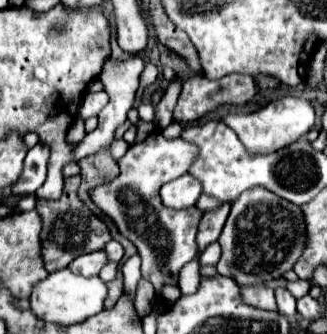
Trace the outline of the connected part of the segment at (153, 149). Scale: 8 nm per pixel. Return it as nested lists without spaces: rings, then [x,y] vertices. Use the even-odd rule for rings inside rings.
[[[151,131],[145,141],[129,147],[129,151],[119,159],[119,177],[91,191],[95,205],[105,215],[111,215],[119,231],[137,247],[143,261],[141,277],[153,285],[155,293],[159,293],[165,285],[177,285],[179,271],[199,253],[195,235],[203,213],[173,213],[159,199],[161,185],[185,175],[195,155],[195,145],[185,143],[179,137],[165,139],[161,131]],[[135,193],[143,203],[143,207],[139,207],[143,213],[135,213]]]

